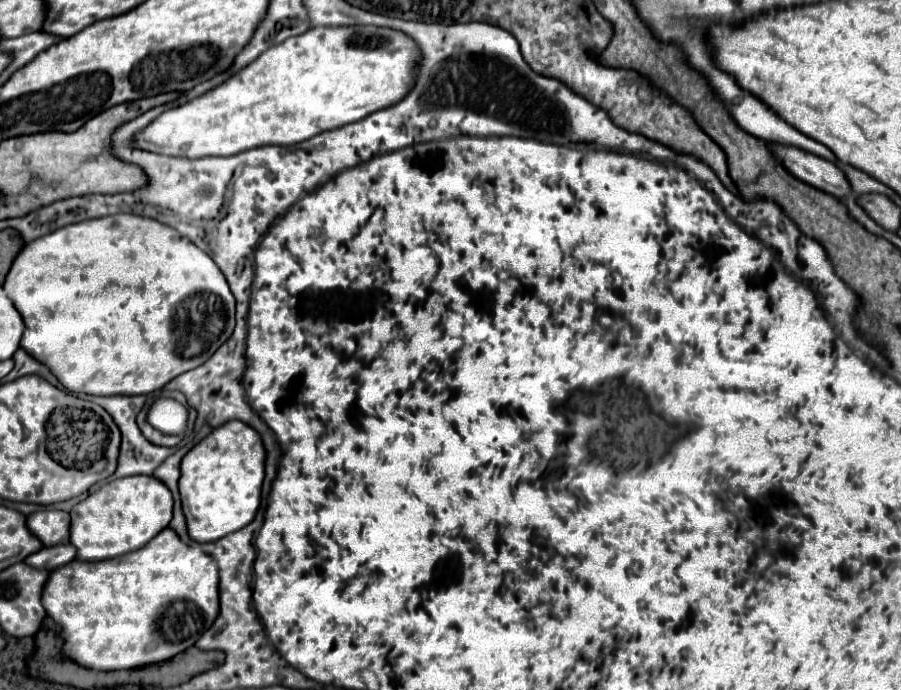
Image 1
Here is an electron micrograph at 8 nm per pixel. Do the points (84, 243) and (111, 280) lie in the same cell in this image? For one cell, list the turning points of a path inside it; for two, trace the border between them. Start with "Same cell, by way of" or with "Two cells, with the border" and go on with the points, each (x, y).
Same cell, by way of (106, 258)

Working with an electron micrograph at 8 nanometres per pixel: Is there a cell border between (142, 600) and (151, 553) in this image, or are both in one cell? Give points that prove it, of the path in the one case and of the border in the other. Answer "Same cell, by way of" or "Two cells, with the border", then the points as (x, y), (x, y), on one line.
Same cell, by way of (145, 577)

